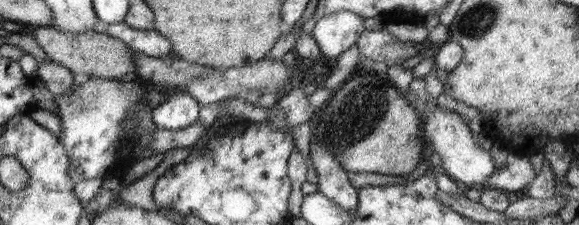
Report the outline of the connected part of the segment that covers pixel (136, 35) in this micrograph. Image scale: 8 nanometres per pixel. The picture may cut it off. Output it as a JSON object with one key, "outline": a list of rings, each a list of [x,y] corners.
{"outline":[[[124,21],[114,24],[101,23],[103,31],[101,34],[107,34],[110,37],[118,38],[133,51],[148,55],[149,57],[167,58],[171,54],[171,43],[167,41],[167,37],[153,30],[137,30],[132,29]]]}

